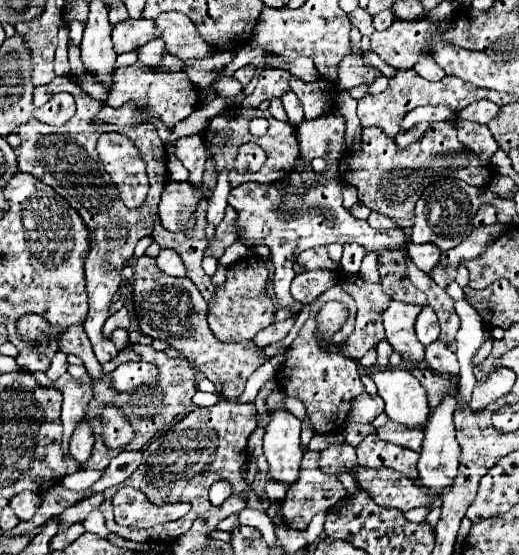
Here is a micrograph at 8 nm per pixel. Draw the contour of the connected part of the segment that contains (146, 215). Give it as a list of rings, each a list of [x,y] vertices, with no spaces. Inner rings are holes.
[[[56,76],[52,82],[36,87],[33,97],[47,97],[48,99],[50,95],[63,91],[72,94],[76,104],[78,104],[78,112],[62,126],[48,126],[48,124],[38,122],[36,118],[22,124],[18,128],[22,142],[16,148],[16,158],[18,158],[20,170],[34,174],[42,182],[50,184],[60,196],[64,196],[72,204],[72,208],[76,208],[80,212],[88,230],[92,232],[92,248],[90,248],[90,254],[86,256],[86,290],[88,290],[90,310],[88,310],[88,316],[86,316],[82,326],[84,326],[88,340],[92,342],[92,348],[94,348],[98,362],[104,364],[104,362],[112,360],[118,354],[118,350],[112,344],[112,340],[102,334],[102,326],[104,326],[104,320],[110,316],[112,298],[118,292],[118,286],[122,284],[120,270],[134,256],[136,242],[140,238],[152,234],[154,212],[158,208],[160,194],[162,194],[164,184],[166,184],[164,178],[168,176],[166,150],[164,150],[162,140],[158,138],[154,124],[144,122],[144,124],[138,124],[134,128],[116,128],[114,124],[96,124],[94,118],[100,112],[102,102],[88,96],[70,76]],[[102,132],[124,132],[126,136],[130,136],[136,142],[136,146],[140,148],[140,154],[148,164],[146,172],[148,172],[148,178],[150,178],[152,200],[146,200],[136,210],[130,210],[122,204],[122,200],[118,198],[118,194],[114,190],[110,176],[104,172],[104,166],[98,160],[98,152],[94,152],[96,140]]]

